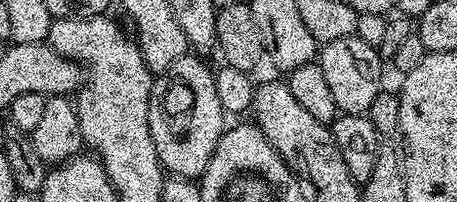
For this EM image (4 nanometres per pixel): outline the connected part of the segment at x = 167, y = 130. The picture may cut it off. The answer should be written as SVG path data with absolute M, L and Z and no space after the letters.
M186 54L179 62L167 66L167 70L154 79L149 99L149 125L155 154L162 169L177 178L199 178L205 173L207 162L211 162L211 154L215 154L215 146L219 146L219 138L227 127L227 113L219 106L219 97L215 94L214 69L201 60L204 59L200 55Z

